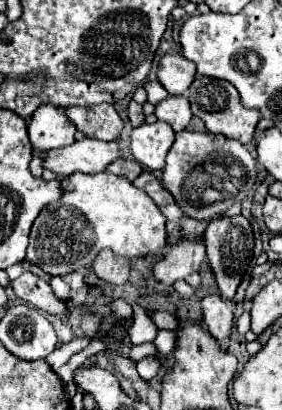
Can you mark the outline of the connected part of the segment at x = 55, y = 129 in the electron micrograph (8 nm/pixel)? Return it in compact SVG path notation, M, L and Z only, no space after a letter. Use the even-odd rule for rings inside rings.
M42 105L28 121L28 135L32 149L36 153L44 153L74 143L74 133L74 123L70 123L70 119L58 107Z

